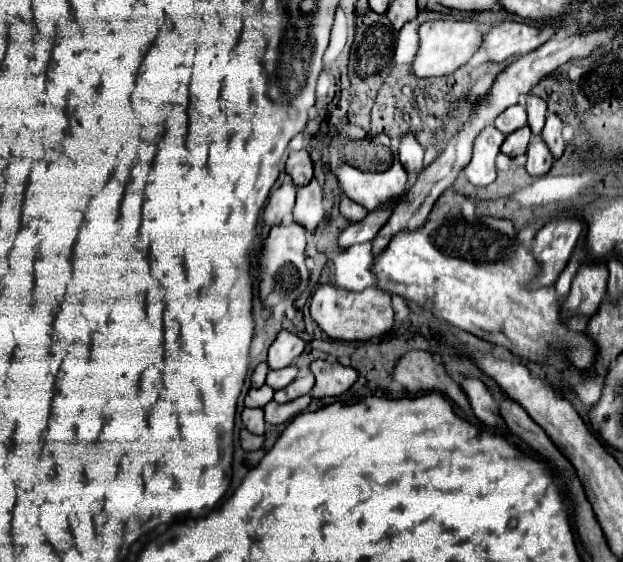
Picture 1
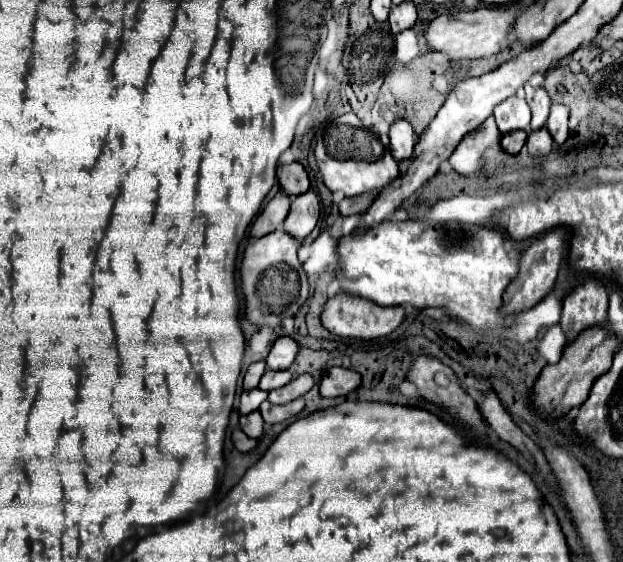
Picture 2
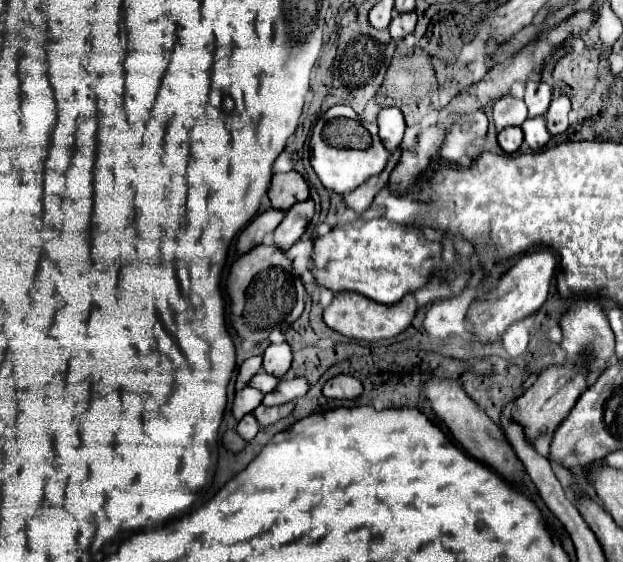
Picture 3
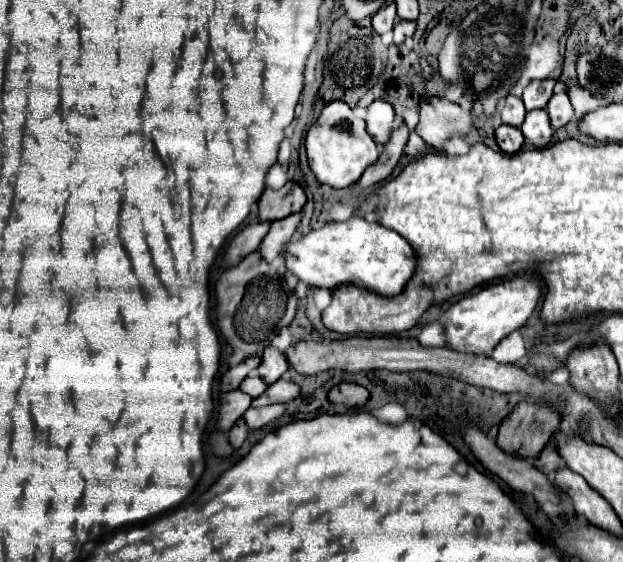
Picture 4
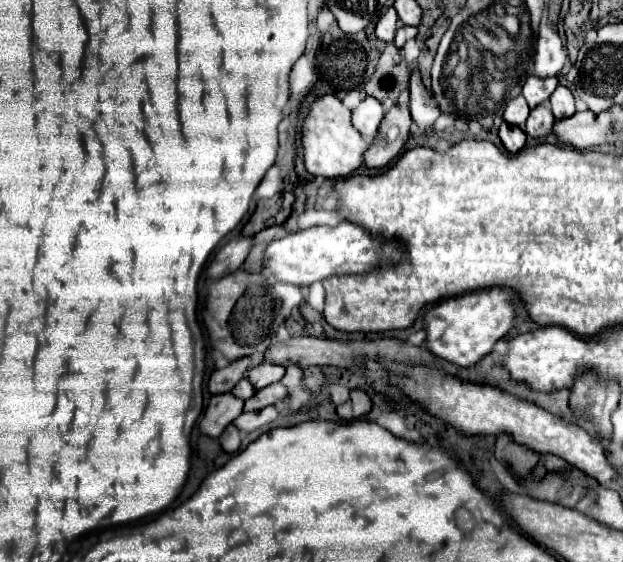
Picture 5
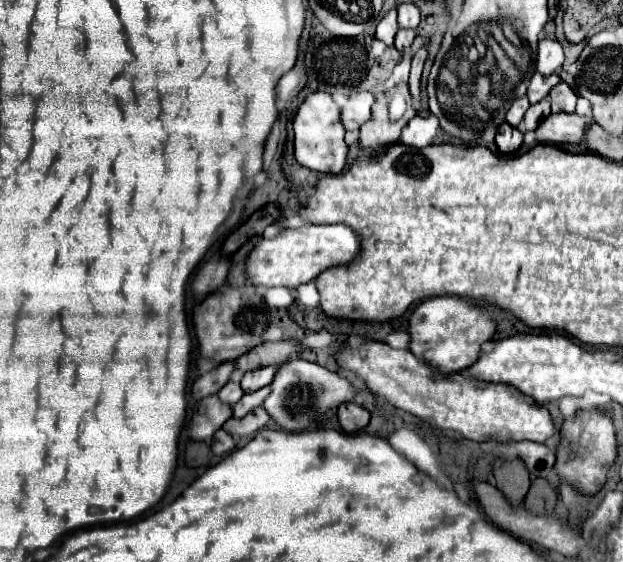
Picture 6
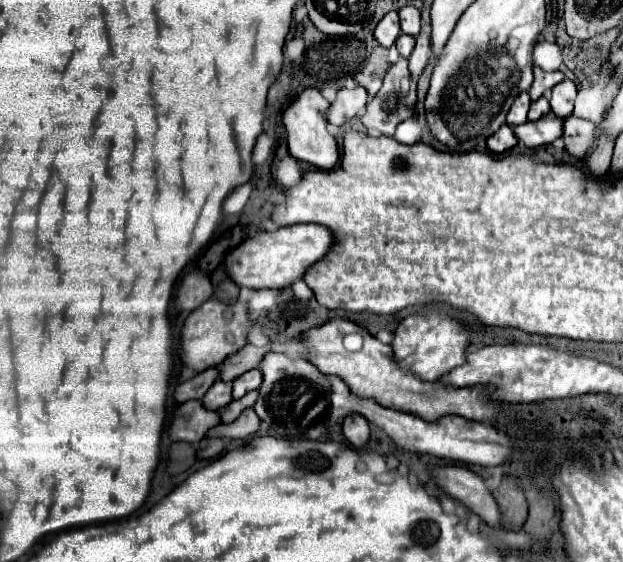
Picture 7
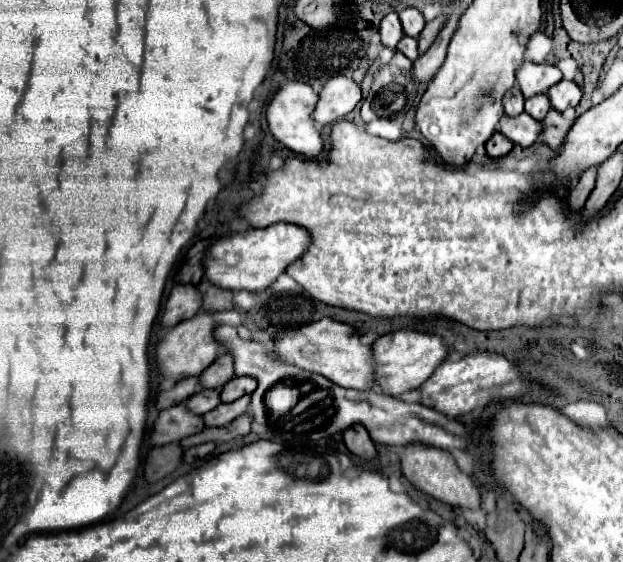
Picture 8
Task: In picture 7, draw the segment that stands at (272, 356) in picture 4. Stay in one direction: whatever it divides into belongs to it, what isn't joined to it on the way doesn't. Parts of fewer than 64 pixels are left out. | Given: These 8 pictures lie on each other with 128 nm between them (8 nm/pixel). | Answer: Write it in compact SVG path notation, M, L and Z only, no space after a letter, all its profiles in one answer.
M250 370L250 372L242 374L240 378L236 378L232 396L238 400L238 398L242 398L246 392L260 388L260 384L262 384L262 372L260 372L260 370Z

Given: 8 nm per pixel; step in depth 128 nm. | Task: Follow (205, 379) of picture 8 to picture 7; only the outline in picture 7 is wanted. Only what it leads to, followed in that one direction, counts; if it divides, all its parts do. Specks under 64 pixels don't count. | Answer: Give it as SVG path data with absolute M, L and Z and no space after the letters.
M270 344L268 346L244 346L242 350L238 350L236 354L228 356L228 360L224 360L222 368L220 368L220 378L222 380L236 380L238 376L242 376L244 372L252 370L252 368L258 368L262 356L266 356L266 352L270 352Z

